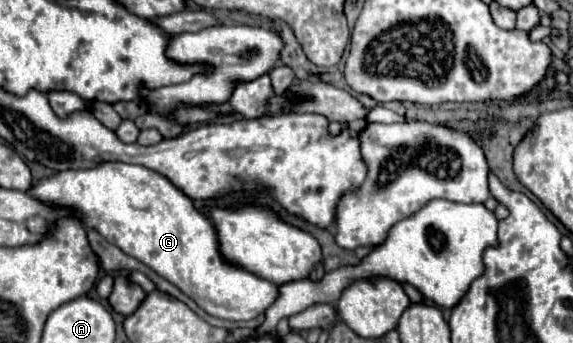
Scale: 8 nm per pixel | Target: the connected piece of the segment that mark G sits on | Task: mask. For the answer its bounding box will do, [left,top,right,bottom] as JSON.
[29,162,279,320]

